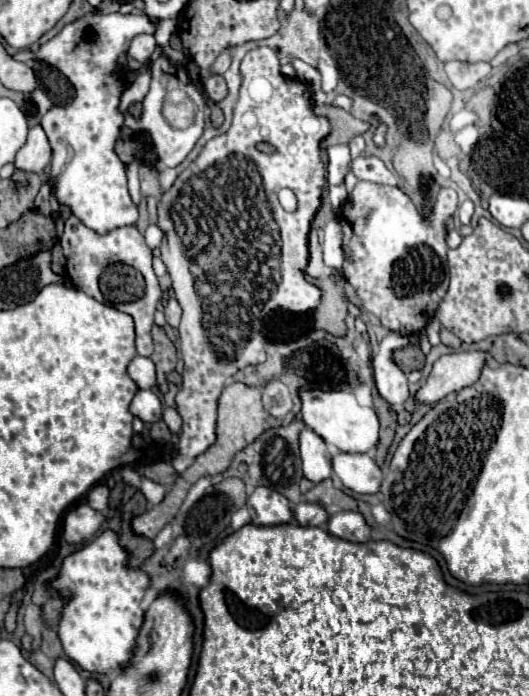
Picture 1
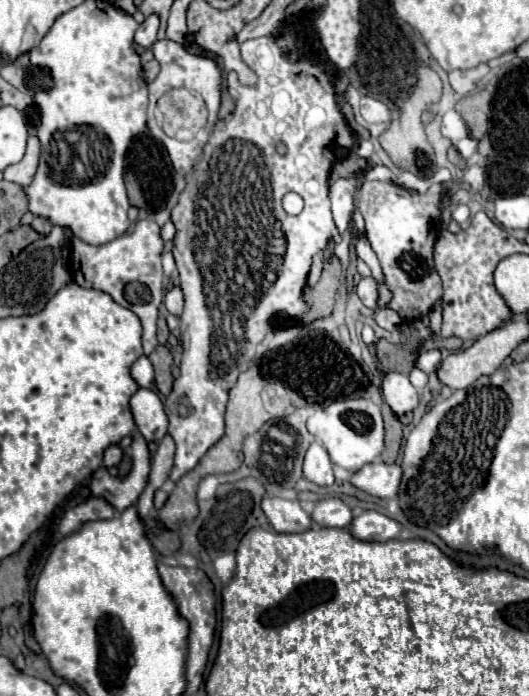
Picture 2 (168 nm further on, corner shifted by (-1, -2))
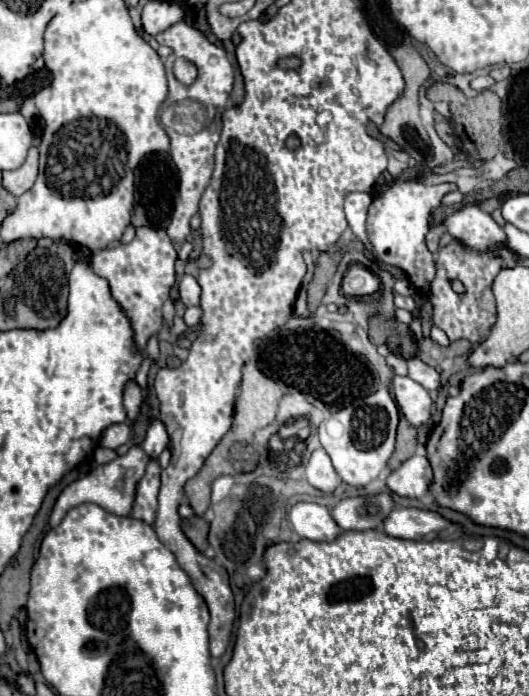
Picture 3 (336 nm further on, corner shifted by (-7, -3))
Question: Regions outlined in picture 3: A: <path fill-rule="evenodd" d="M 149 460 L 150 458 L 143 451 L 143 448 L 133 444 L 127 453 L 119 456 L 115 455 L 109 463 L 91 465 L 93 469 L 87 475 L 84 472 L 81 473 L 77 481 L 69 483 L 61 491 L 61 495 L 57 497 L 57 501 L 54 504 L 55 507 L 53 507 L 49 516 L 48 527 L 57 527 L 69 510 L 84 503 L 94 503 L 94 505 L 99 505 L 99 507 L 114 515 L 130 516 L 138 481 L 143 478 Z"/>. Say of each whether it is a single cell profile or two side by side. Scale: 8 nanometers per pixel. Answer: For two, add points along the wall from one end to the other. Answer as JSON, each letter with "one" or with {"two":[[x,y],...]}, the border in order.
{"A":"one"}

